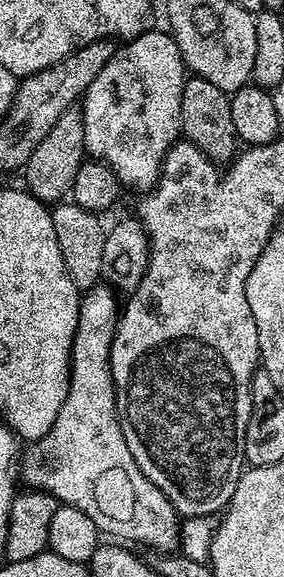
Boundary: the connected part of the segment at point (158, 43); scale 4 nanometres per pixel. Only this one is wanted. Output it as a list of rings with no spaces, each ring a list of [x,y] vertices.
[[[156,31],[121,43],[82,97],[85,153],[111,166],[125,189],[137,188],[140,194],[159,180],[160,166],[181,135],[184,59],[174,37]]]

